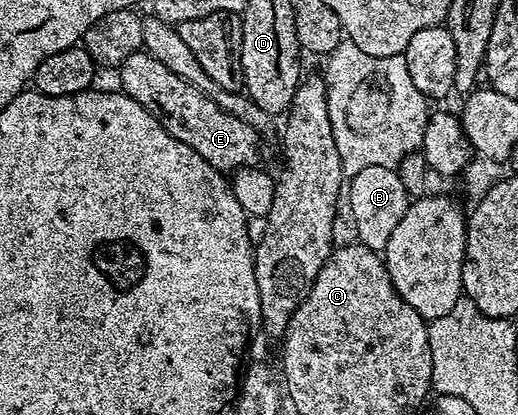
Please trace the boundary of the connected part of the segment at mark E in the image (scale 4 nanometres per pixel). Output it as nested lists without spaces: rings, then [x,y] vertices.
[[[146,50],[129,54],[129,58],[125,58],[125,62],[119,64],[117,75],[123,83],[120,84],[122,91],[126,92],[129,98],[141,102],[141,106],[145,106],[145,110],[149,110],[149,114],[153,114],[153,118],[157,118],[161,126],[165,126],[165,130],[169,130],[169,134],[177,138],[177,142],[185,142],[185,146],[193,146],[193,150],[197,150],[197,154],[201,154],[201,158],[205,158],[205,162],[209,162],[209,166],[213,166],[218,172],[231,174],[256,163],[255,159],[259,156],[259,132],[251,125],[252,121],[242,120],[221,110],[217,102],[213,102],[204,92],[197,90],[197,86],[185,82],[181,74],[173,74],[169,66],[157,62],[157,58],[153,58]]]

